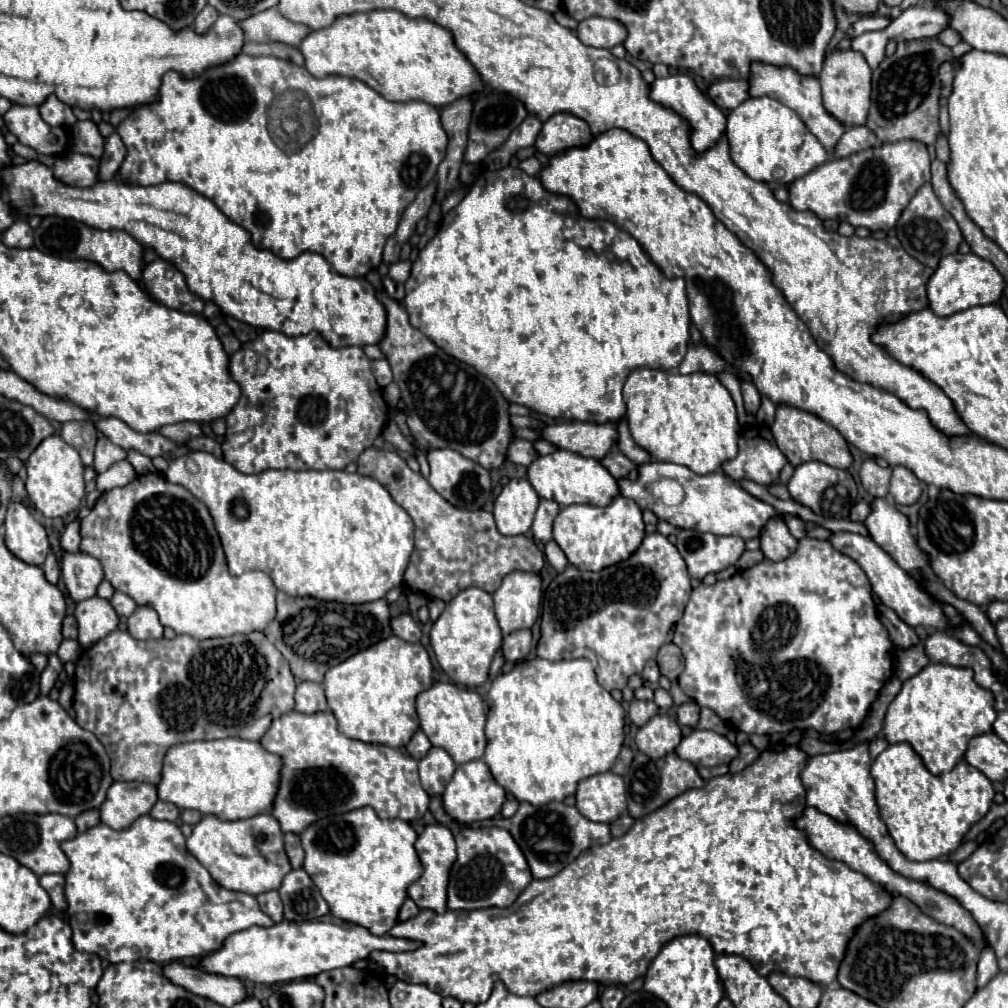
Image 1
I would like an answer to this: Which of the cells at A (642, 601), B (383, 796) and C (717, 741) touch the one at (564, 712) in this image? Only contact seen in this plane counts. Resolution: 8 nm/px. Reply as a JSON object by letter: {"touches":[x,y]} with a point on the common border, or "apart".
{"A":{"touches":[579,658]},"B":"apart","C":"apart"}

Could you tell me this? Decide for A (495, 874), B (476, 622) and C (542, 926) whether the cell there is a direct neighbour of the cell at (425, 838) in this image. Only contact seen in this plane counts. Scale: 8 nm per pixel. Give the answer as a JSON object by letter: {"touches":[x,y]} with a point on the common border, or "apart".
{"A":{"touches":[450,869]},"B":"apart","C":{"touches":[433,910]}}

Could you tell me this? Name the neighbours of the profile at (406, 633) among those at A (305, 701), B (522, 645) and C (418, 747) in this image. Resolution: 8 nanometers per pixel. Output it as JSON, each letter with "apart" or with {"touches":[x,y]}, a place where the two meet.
{"A":"apart","B":"apart","C":"apart"}

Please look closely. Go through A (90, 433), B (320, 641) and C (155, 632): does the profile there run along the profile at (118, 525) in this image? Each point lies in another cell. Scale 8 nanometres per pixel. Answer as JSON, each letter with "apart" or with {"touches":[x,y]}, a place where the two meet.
{"A":"apart","B":{"touches":[276,612]},"C":{"touches":[155,611]}}

